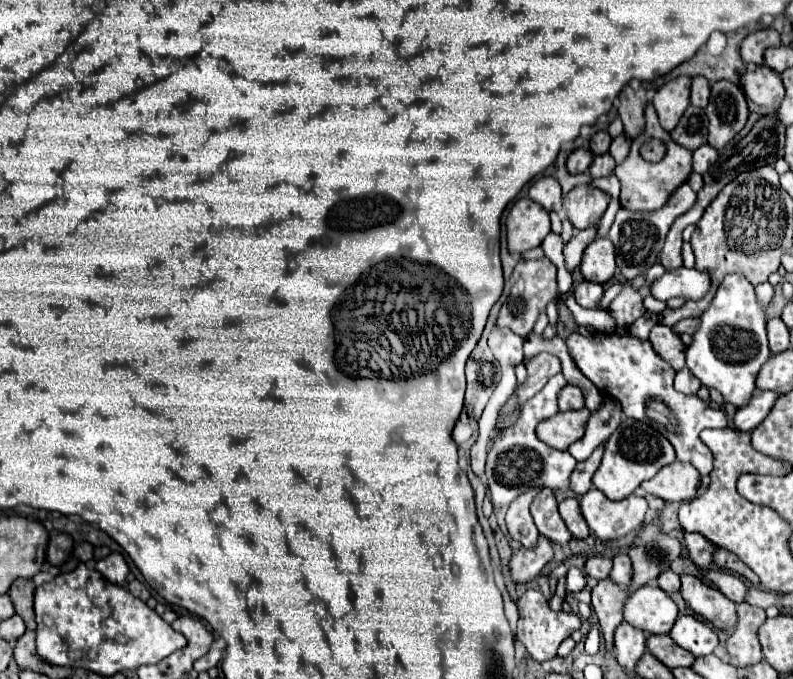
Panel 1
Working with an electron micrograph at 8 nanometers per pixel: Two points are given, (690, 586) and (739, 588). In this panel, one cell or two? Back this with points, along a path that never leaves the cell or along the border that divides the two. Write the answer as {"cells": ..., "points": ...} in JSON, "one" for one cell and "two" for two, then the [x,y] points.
{"cells":"two","points":[[700,575],[708,584],[719,589],[722,594],[725,594],[736,604]]}

